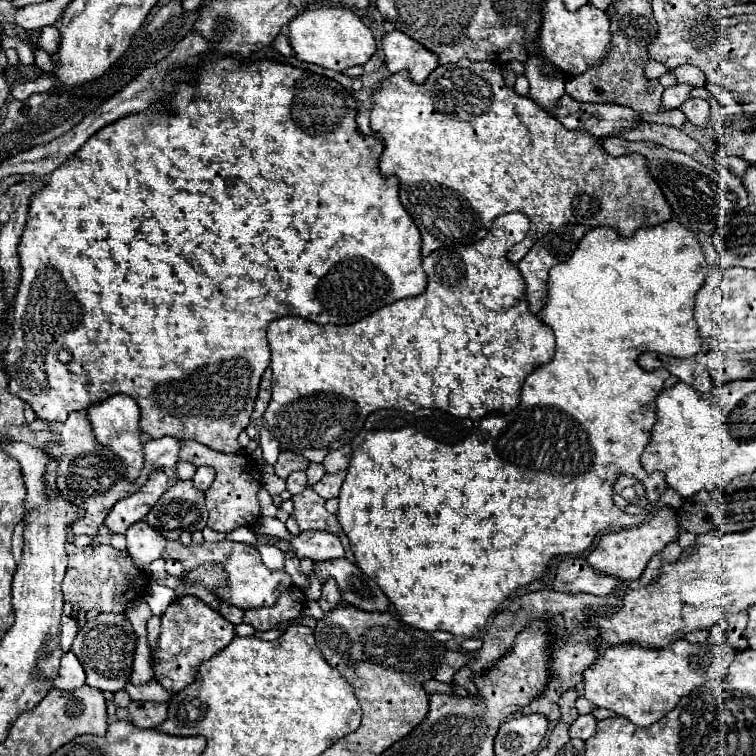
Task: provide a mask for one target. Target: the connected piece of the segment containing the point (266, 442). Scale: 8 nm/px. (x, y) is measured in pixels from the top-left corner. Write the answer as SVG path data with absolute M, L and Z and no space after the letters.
M266 426L260 430L258 440L260 440L260 448L262 448L264 462L266 462L268 466L274 466L274 464L276 464L276 458L278 458L280 448L278 448L278 442L270 436L270 432L268 432L268 428L266 428Z

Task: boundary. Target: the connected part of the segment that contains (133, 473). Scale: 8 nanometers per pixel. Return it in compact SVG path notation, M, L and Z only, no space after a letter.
M114 394L114 396L108 396L106 400L100 400L96 404L92 404L88 410L86 410L86 416L92 424L92 430L98 438L98 442L106 448L110 448L116 456L120 456L126 466L128 466L128 480L136 480L140 470L142 470L142 442L140 442L140 428L138 428L138 420L140 420L140 408L138 404L126 396L126 394Z

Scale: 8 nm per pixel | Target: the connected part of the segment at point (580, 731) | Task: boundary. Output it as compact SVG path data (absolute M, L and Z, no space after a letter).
M592 714L588 716L578 716L572 726L570 726L570 738L580 738L580 740L588 740L592 734L596 732L596 720Z

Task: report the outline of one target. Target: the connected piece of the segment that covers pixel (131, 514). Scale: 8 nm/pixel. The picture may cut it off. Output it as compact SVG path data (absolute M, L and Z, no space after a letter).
M152 470L146 484L126 496L124 500L116 502L110 510L110 514L106 516L106 526L110 532L116 534L126 534L126 530L134 524L146 518L146 514L152 510L152 506L158 502L158 498L164 494L164 490L168 488L168 478L162 470Z

